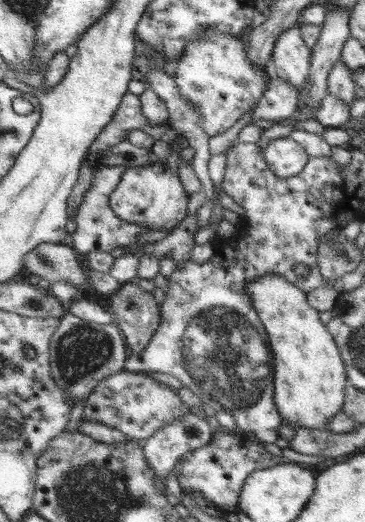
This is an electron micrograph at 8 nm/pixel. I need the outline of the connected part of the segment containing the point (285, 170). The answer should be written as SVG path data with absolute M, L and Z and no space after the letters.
M273 138L262 148L262 157L275 178L288 178L298 174L306 164L307 154L291 138Z

